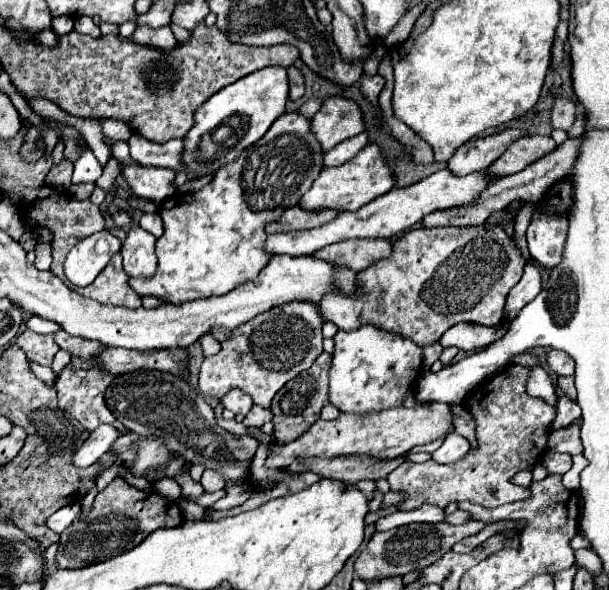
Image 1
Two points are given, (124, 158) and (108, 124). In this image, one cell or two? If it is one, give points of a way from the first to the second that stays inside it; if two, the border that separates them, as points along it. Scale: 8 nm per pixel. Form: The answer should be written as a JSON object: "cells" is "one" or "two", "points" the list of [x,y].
{"cells":"two","points":[[105,137],[109,137],[117,141],[128,142]]}

